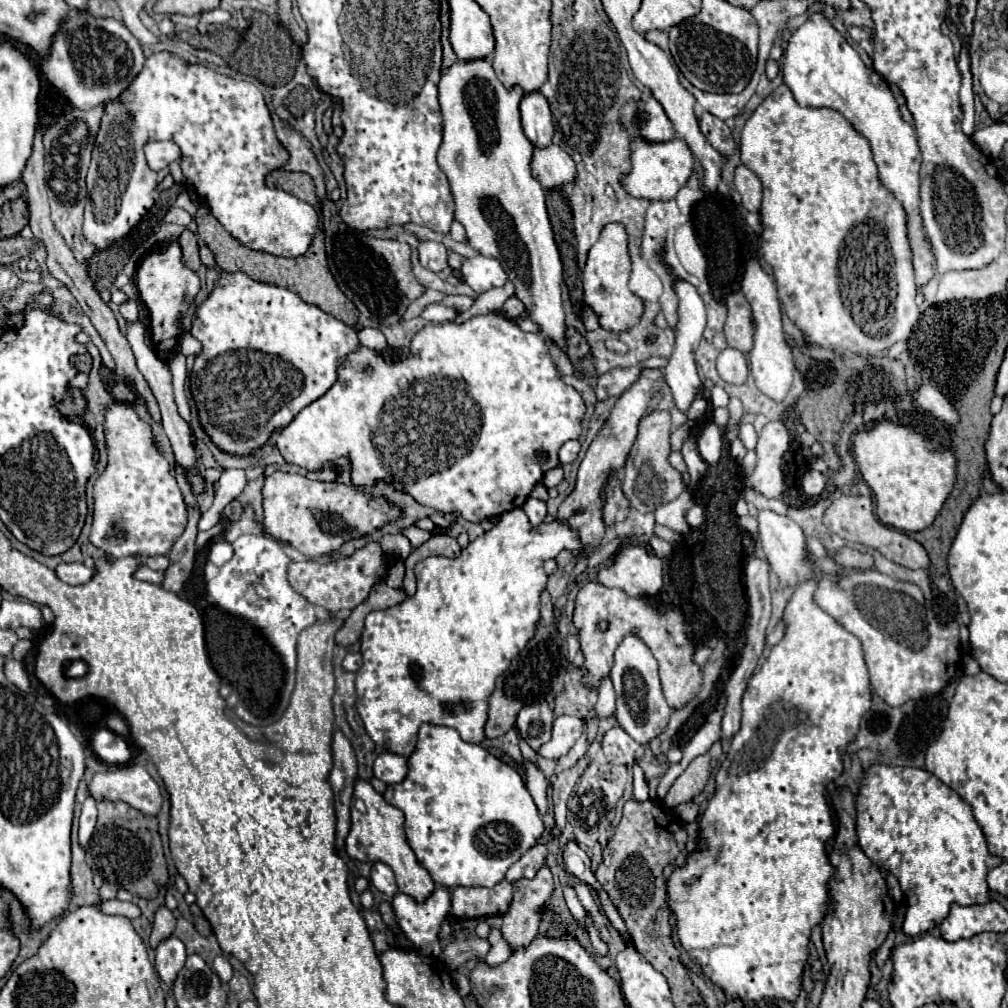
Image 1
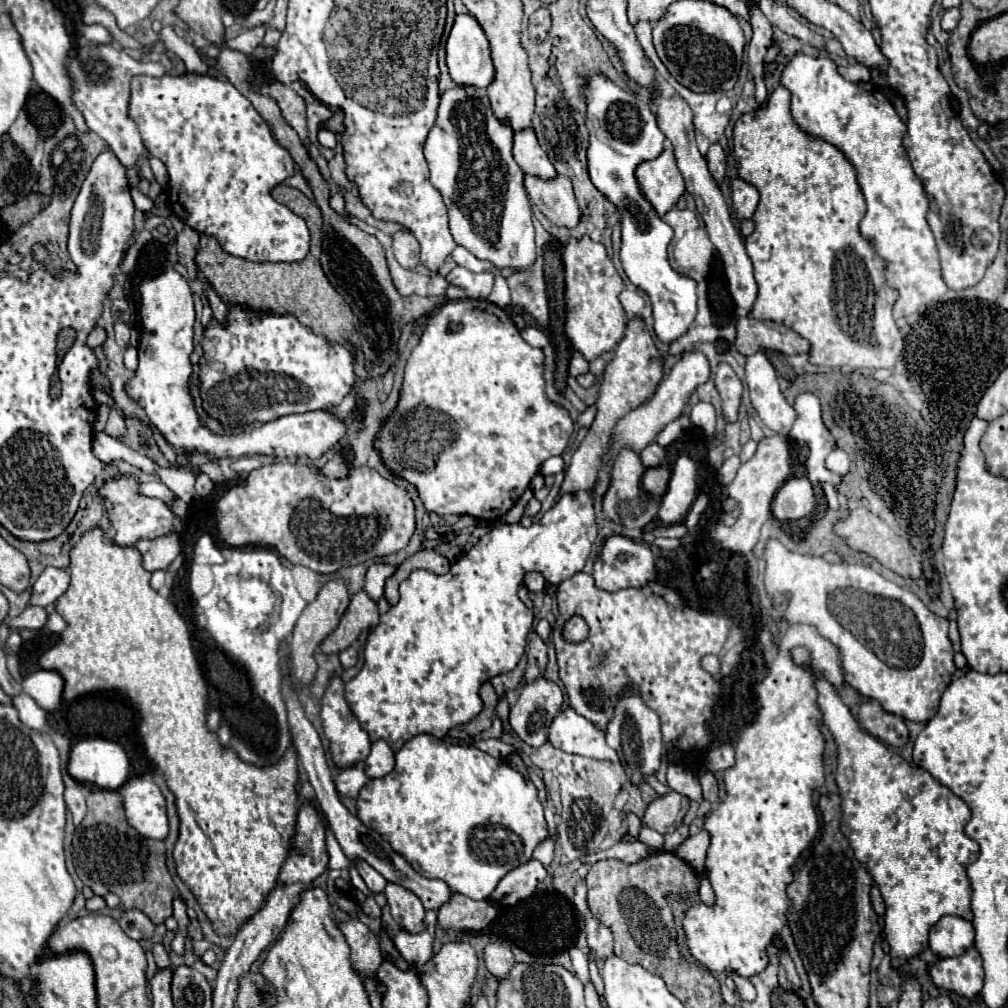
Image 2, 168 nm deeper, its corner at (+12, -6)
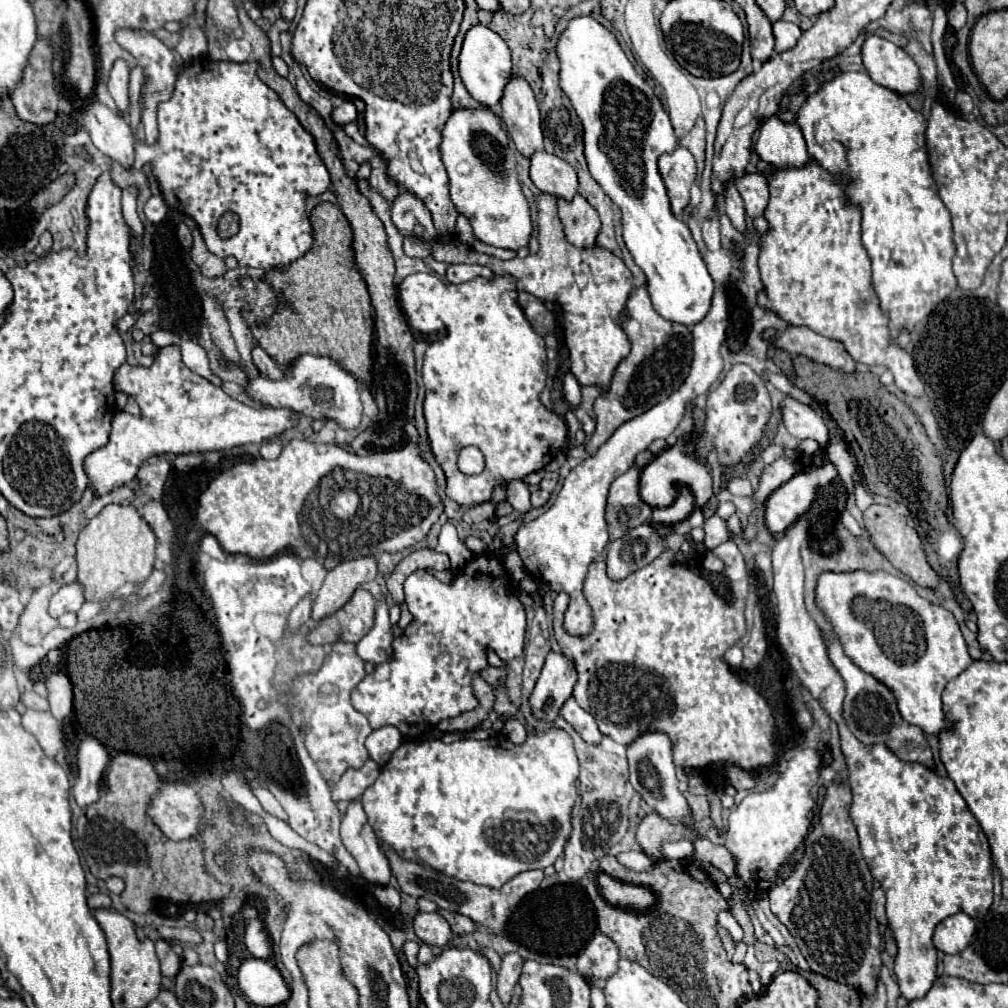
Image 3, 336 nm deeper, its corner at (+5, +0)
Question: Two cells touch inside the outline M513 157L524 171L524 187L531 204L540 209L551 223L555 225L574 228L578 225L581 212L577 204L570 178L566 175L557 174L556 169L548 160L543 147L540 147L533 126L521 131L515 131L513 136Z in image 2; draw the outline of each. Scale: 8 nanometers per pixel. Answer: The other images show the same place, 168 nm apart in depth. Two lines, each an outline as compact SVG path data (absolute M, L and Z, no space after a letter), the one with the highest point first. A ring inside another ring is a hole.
M533 126L514 132L513 157L527 175L551 179L557 174L543 147L540 147Z
M525 174L523 184L531 204L538 207L551 223L567 228L578 225L581 212L566 175L556 174L555 178L543 179Z

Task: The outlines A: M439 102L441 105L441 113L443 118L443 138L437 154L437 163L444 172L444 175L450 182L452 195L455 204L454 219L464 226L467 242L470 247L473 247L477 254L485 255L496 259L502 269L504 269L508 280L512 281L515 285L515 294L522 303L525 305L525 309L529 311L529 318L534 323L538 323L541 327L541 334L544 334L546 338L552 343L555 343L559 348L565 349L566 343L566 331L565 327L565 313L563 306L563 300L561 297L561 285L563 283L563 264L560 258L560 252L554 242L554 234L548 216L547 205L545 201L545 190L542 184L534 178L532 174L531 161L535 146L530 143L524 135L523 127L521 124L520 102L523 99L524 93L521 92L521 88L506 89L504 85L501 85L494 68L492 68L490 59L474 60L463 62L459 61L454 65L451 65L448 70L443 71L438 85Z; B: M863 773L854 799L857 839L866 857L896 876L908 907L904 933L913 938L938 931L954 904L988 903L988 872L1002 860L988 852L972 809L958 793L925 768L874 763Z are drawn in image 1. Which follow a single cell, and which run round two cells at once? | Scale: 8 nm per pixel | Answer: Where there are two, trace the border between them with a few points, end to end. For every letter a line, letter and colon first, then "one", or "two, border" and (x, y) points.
A: one
B: one

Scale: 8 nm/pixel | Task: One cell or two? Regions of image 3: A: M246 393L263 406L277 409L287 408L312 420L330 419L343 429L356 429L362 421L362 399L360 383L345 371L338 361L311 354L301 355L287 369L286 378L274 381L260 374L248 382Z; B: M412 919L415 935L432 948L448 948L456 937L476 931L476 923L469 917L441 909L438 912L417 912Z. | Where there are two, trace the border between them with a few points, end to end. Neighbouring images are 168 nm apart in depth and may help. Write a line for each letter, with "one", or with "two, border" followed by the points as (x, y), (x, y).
A: one
B: two, border (438, 912), (449, 925), (455, 937)

